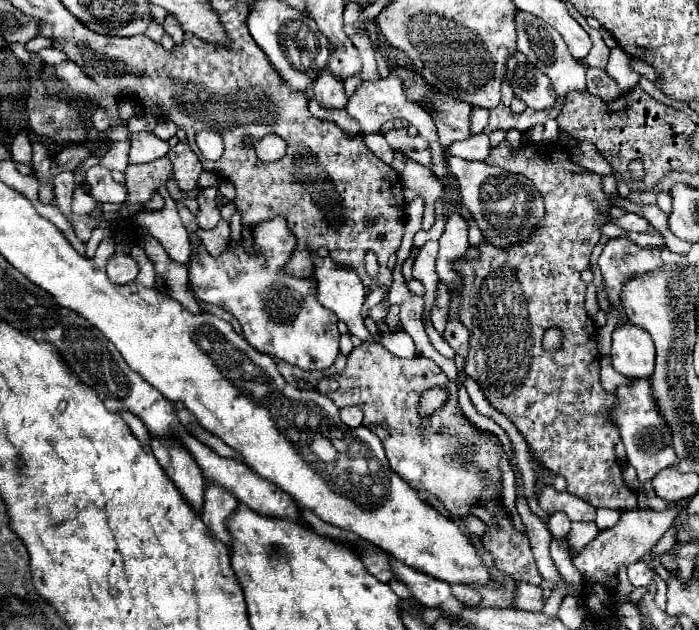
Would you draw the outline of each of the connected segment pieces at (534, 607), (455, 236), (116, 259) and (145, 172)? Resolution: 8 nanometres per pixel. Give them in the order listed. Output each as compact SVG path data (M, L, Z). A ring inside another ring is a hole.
M517 582L515 608L539 612L539 610L543 610L543 606L545 606L545 600L543 600L543 592L541 592L539 586L525 584L525 582Z
M453 210L447 218L445 232L439 238L439 256L437 256L437 274L445 284L451 284L451 280L455 278L453 260L463 256L467 248L469 248L467 222L459 216L457 210Z
M113 254L107 262L107 276L117 284L127 284L137 278L139 266L129 254Z
M167 156L153 160L149 164L129 164L125 170L125 188L129 192L125 206L135 206L145 210L143 204L151 200L153 192L165 186L171 172L173 170Z

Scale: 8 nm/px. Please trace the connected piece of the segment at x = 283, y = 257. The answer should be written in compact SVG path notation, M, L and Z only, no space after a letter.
M275 216L271 220L259 222L253 228L251 238L253 238L253 252L247 252L243 248L243 242L239 242L235 248L227 248L219 258L213 258L203 246L197 248L187 266L189 284L195 298L209 302L213 306L223 306L229 314L233 314L241 322L243 336L255 350L285 360L304 370L327 370L339 354L337 316L319 304L315 276L297 278L285 272L285 266L291 260L291 254L297 246L297 238L289 230L287 220L283 216Z

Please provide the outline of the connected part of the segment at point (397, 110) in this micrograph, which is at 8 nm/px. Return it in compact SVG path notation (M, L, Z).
M391 72L387 78L383 80L375 80L375 82L363 82L355 94L349 98L349 104L347 104L347 114L351 118L355 118L359 124L361 124L361 130L363 134L373 134L373 132L379 132L379 128L389 122L389 120L407 120L409 124L413 124L419 134L431 144L431 150L433 150L433 168L431 172L441 176L445 180L445 184L449 184L449 168L443 160L443 156L439 156L439 136L435 136L435 124L431 124L431 116L427 116L427 112L423 112L423 108L419 108L417 104L409 102L405 92L403 92L403 80L399 78L397 72Z

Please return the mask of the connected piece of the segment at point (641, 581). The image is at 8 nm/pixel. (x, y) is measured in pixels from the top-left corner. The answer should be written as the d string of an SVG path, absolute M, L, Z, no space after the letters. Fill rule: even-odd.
M639 560L635 564L631 564L627 568L627 574L629 574L629 582L635 586L635 588L641 588L641 586L649 586L653 582L653 574L655 574L655 560L653 560L653 566L651 562L647 560Z

